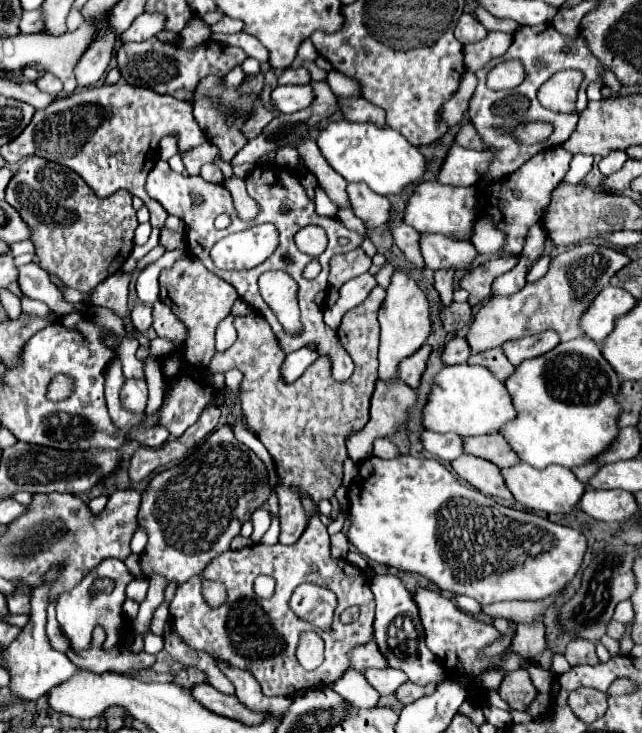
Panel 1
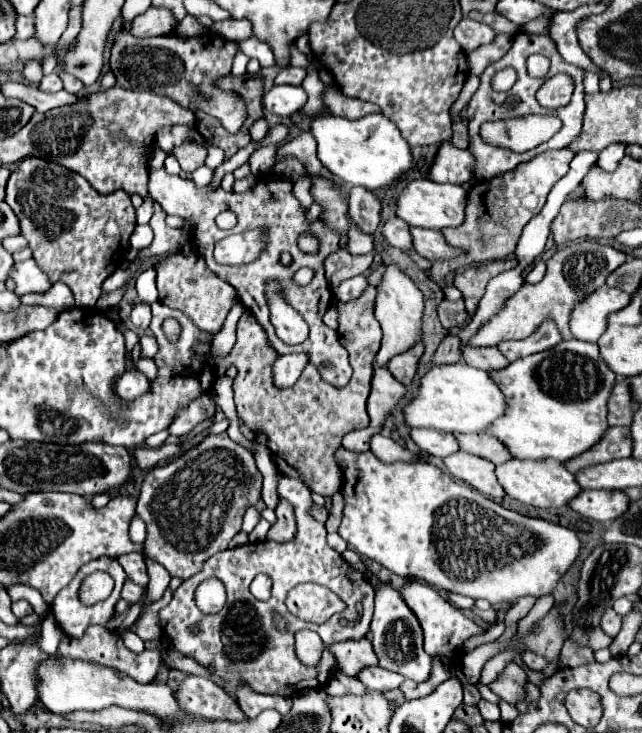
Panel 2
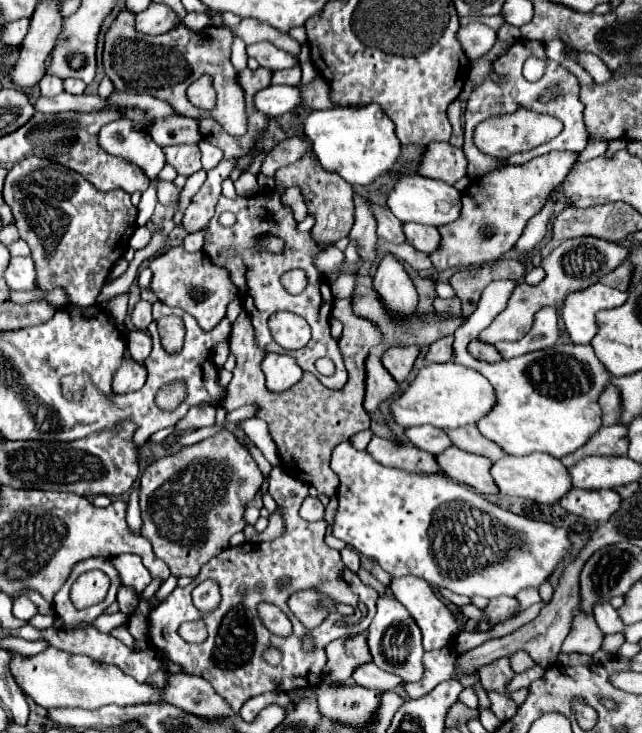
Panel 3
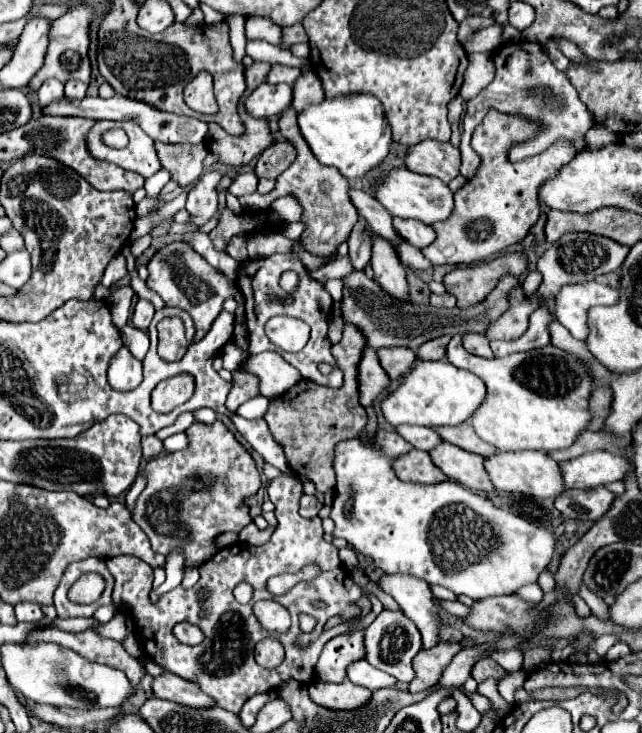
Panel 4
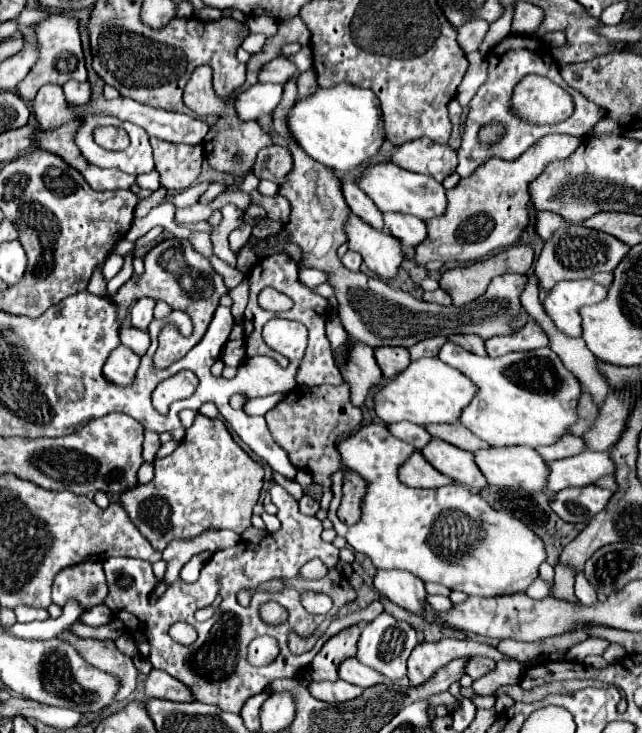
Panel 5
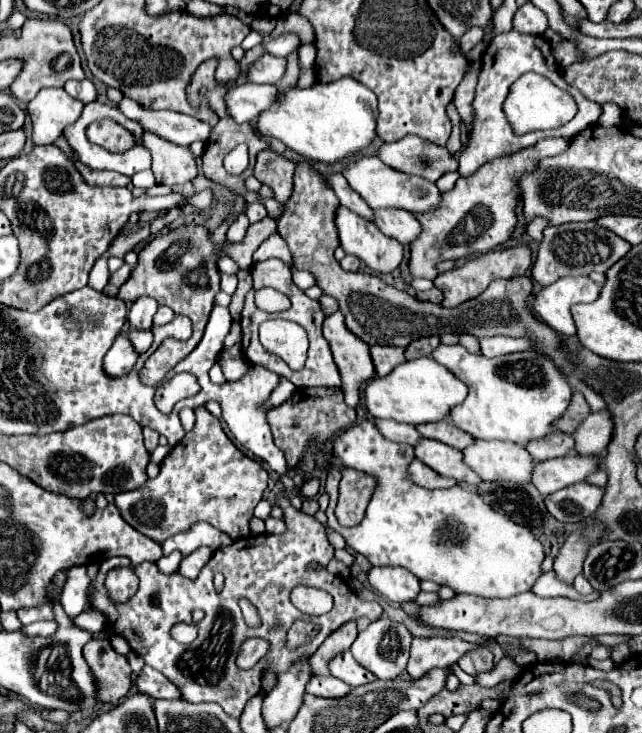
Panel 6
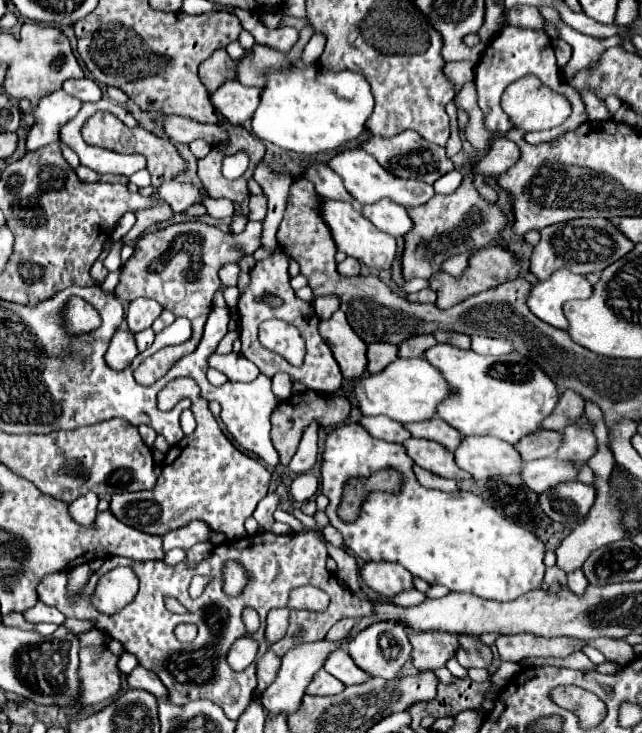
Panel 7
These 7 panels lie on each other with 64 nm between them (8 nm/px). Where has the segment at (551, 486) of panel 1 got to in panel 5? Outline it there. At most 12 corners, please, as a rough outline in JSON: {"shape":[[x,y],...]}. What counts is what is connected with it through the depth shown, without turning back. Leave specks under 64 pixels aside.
{"shape":[[528,446],[472,452],[488,484],[544,490],[548,464]]}

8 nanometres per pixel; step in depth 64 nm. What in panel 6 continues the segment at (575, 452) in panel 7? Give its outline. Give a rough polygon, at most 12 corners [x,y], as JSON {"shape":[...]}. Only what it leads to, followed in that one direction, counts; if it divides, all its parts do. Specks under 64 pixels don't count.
{"shape":[[608,410],[590,414],[572,438],[574,452],[604,452],[612,436]]}

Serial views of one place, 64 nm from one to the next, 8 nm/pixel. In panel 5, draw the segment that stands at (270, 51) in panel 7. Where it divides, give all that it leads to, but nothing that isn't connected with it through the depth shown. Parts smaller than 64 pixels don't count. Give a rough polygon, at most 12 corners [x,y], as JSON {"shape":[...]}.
{"shape":[[274,58],[260,68],[258,82],[284,84],[296,74],[288,58]]}

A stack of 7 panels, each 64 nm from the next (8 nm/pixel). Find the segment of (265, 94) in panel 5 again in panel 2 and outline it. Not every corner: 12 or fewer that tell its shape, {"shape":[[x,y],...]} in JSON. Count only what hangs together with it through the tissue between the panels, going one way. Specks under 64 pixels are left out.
{"shape":[[272,86],[262,106],[290,116],[306,104],[302,86]]}

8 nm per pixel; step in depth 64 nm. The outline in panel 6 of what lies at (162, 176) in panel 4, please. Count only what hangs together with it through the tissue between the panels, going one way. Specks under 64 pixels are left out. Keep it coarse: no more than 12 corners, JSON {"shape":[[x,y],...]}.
{"shape":[[142,170],[132,176],[132,184],[146,190],[154,186],[154,174]]}

